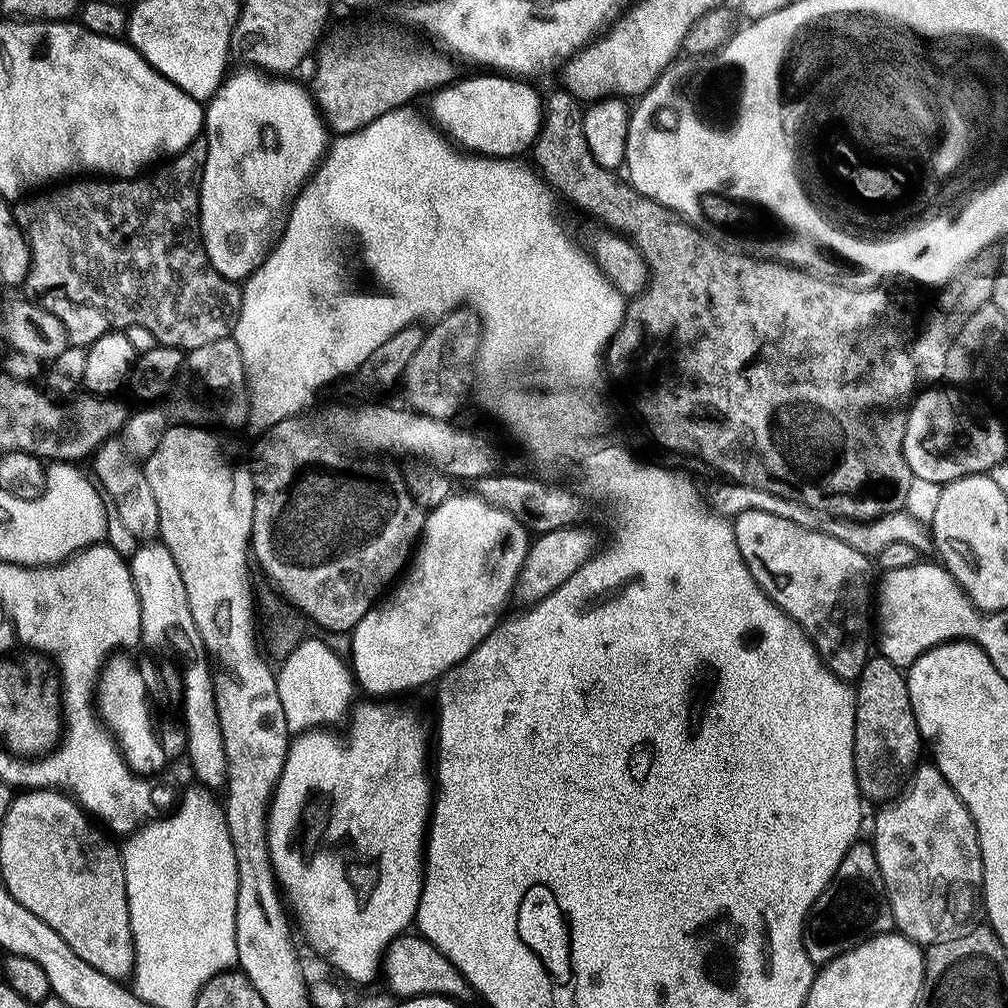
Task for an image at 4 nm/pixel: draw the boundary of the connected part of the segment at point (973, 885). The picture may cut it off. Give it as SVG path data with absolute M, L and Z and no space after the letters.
M924 762L911 773L906 787L901 791L895 803L891 806L884 806L881 808L884 809L876 816L876 825L872 828L870 843L873 850L876 852L878 866L882 870L884 889L886 890L888 901L890 902L892 923L895 931L899 933L899 935L905 936L906 939L913 940L915 944L921 946L931 946L938 942L946 942L950 938L958 938L962 934L972 931L978 924L978 920L976 920L976 911L979 913L982 908L982 897L984 895L984 863L982 862L982 850L980 849L978 834L976 833L974 822L972 821L972 815L970 814L970 810L966 810L962 798L958 798L958 794L950 786L950 782L946 782L944 775L936 769L935 763Z

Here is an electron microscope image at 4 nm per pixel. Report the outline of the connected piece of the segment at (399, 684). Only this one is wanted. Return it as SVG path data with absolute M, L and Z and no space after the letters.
M469 492L451 494L425 515L424 531L406 571L391 589L392 597L383 603L377 602L352 629L350 667L361 693L368 692L364 694L372 698L396 698L399 692L420 688L423 684L435 685L444 673L485 643L501 623L504 607L508 599L513 599L516 579L528 553L530 532L514 514L495 508L479 494Z

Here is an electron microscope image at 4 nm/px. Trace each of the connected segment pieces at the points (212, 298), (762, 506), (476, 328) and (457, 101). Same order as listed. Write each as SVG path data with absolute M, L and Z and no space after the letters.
M198 138L184 151L175 153L171 159L164 162L169 162L169 164L161 163L155 169L157 172L153 180L140 180L144 178L80 180L84 178L76 178L71 182L64 182L59 186L52 186L47 190L25 195L12 204L12 213L28 240L30 254L32 255L30 270L26 274L22 285L23 291L28 291L25 293L27 299L31 300L32 303L42 306L42 310L50 310L50 314L54 314L54 318L58 318L62 322L62 326L68 331L69 345L87 349L88 345L94 343L98 338L102 338L102 334L122 332L130 326L143 326L145 330L150 330L150 334L154 334L157 345L187 350L189 353L202 346L210 346L210 342L227 340L231 337L236 319L240 316L242 288L239 283L224 280L222 274L218 274L218 270L214 270L214 266L208 264L204 241L200 238L200 183L204 177L207 153L207 139Z
M723 483L708 496L709 502L712 503L711 511L718 516L734 518L746 510L766 510L766 514L778 514L778 518L787 518L789 522L798 522L798 526L802 526L806 530L814 530L838 538L838 542L846 542L846 546L858 550L869 558L879 557L880 552L886 550L886 546L892 546L894 542L906 542L906 546L914 546L917 553L920 554L924 554L924 551L929 551L933 547L929 525L920 522L905 510L891 512L873 520L839 520L837 516L823 516L818 510L810 510L810 506L797 500L782 498L778 494L770 494L766 490L755 488L749 484Z
M467 307L456 308L441 316L425 331L424 341L410 362L404 376L402 391L408 395L407 403L417 412L433 416L439 420L448 420L468 400L472 387L478 384L478 365L482 360L482 325L476 313Z
M480 74L484 76L468 76L457 79L451 84L445 84L431 93L430 99L432 101L428 104L427 115L430 117L431 123L439 128L445 136L448 137L451 143L459 146L465 153L475 154L477 156L495 156L497 158L520 158L525 155L535 144L536 139L540 136L540 127L544 121L544 100L539 96L534 89L531 88L529 81L524 78L513 78L507 74Z

